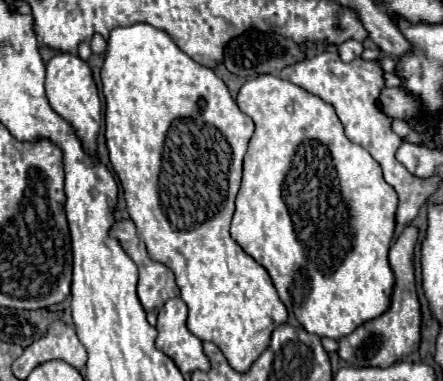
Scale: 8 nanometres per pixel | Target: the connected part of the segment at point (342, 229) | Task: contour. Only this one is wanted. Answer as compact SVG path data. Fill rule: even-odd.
M260 75L258 79L252 79L252 81L242 85L242 89L236 97L236 103L238 103L242 113L252 117L256 131L250 139L250 147L248 147L248 153L244 157L244 177L242 177L242 187L240 187L238 197L236 197L236 211L234 211L230 235L250 257L254 257L268 271L282 303L286 305L288 311L292 311L296 315L298 323L308 333L314 333L318 337L342 339L342 337L350 335L356 327L364 325L366 321L380 317L390 307L390 297L392 297L392 289L394 289L394 273L388 265L388 249L390 249L390 243L392 243L392 237L394 237L394 227L396 227L398 195L396 195L394 187L390 187L384 181L380 163L364 147L348 141L334 107L324 103L320 97L308 93L306 89L302 89L302 87L290 83L290 81L278 79L274 75Z

